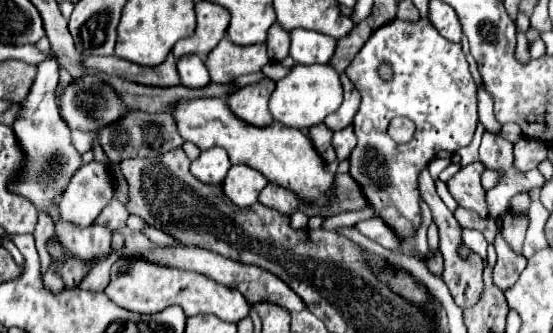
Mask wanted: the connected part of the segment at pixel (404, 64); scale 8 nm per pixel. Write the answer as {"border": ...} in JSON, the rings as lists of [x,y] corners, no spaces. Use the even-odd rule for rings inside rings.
{"border":[[[393,20],[391,24],[373,32],[361,52],[353,58],[353,62],[345,70],[347,78],[355,84],[361,94],[361,108],[355,116],[353,128],[357,136],[357,146],[349,156],[351,178],[363,188],[363,196],[367,196],[367,204],[375,210],[375,216],[385,220],[395,236],[403,236],[409,240],[415,230],[421,226],[421,196],[419,196],[419,168],[427,168],[439,150],[455,152],[467,146],[473,140],[479,116],[477,116],[477,86],[471,78],[469,64],[461,50],[461,44],[451,44],[435,30],[429,20],[419,22],[403,22]],[[381,62],[389,62],[395,70],[395,78],[385,82],[379,78],[377,68]],[[395,116],[405,116],[415,124],[415,136],[407,144],[397,144],[389,138],[387,126]]]}

